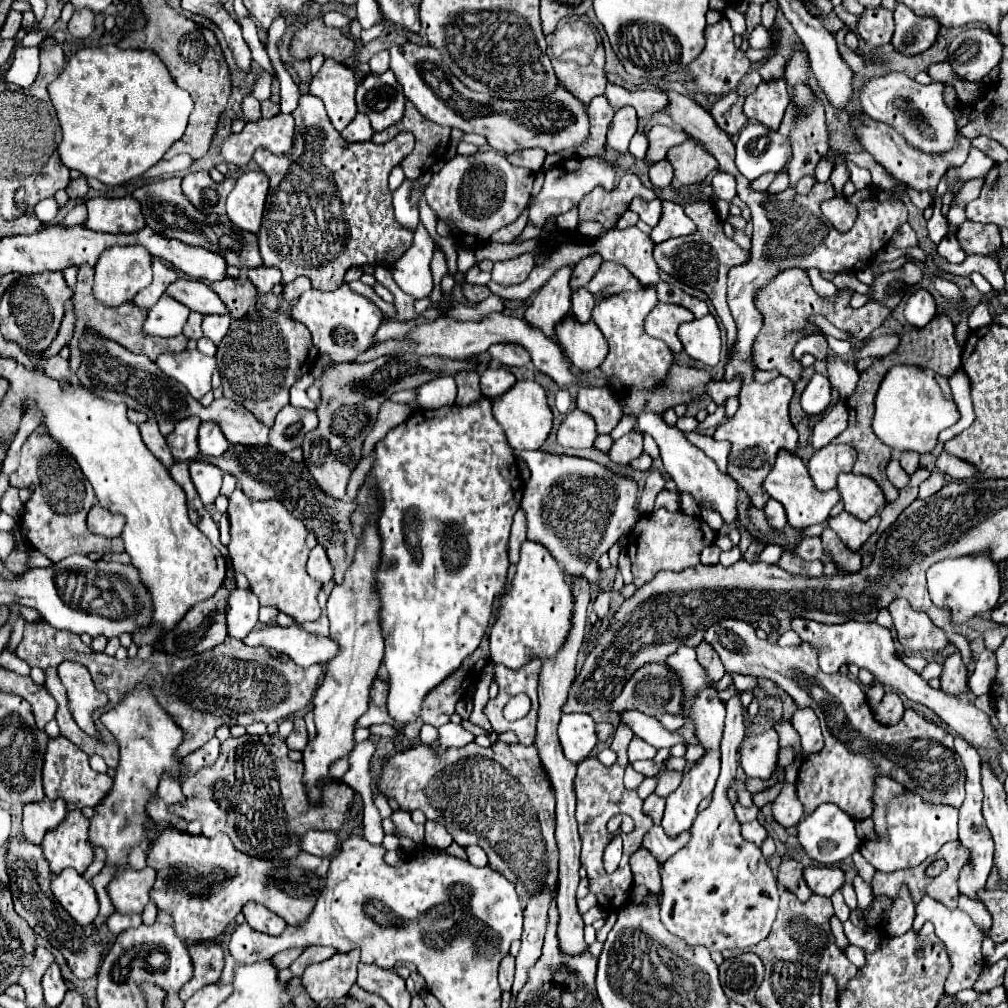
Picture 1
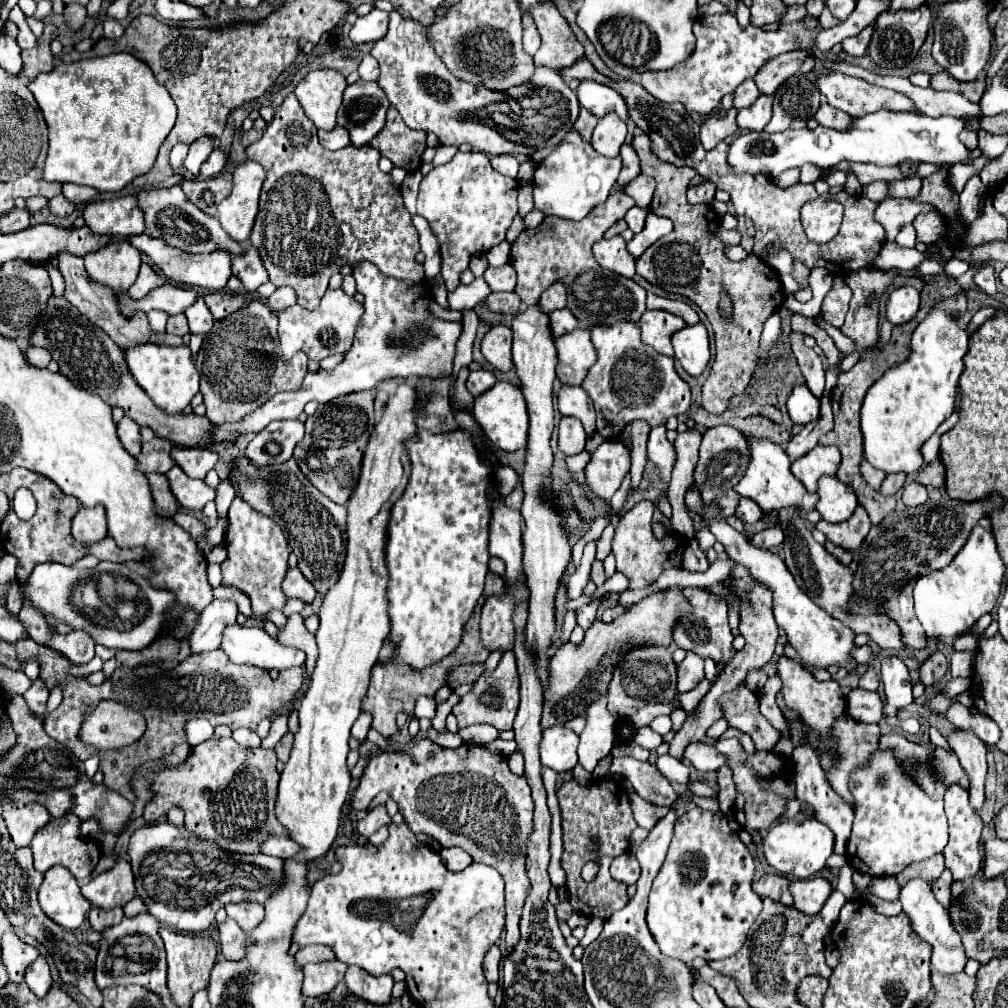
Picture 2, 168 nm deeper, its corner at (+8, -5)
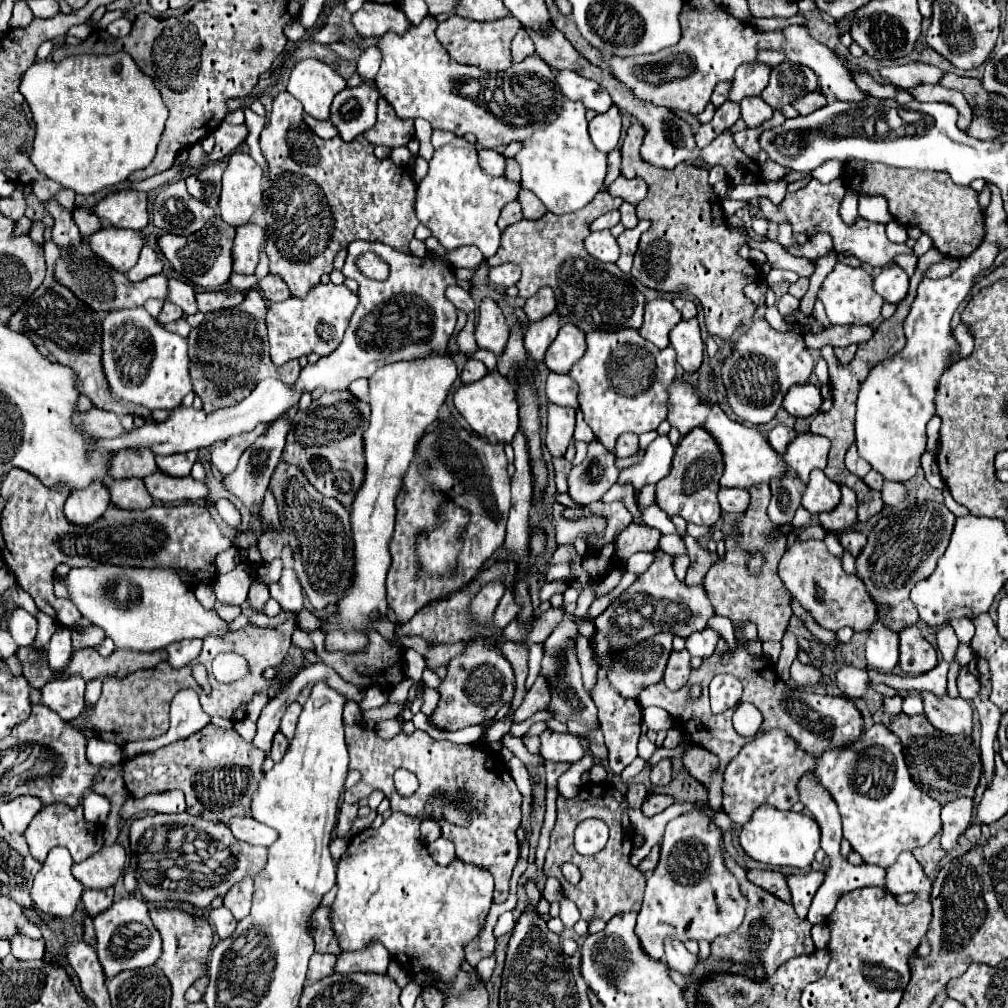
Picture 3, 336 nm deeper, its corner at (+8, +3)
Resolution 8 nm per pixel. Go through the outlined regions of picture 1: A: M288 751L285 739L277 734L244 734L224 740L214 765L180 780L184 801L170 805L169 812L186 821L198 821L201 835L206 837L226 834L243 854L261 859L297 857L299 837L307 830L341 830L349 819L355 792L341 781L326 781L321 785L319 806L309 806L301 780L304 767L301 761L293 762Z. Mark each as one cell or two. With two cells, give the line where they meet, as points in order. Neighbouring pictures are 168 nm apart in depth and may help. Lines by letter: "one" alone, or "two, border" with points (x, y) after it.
A: one

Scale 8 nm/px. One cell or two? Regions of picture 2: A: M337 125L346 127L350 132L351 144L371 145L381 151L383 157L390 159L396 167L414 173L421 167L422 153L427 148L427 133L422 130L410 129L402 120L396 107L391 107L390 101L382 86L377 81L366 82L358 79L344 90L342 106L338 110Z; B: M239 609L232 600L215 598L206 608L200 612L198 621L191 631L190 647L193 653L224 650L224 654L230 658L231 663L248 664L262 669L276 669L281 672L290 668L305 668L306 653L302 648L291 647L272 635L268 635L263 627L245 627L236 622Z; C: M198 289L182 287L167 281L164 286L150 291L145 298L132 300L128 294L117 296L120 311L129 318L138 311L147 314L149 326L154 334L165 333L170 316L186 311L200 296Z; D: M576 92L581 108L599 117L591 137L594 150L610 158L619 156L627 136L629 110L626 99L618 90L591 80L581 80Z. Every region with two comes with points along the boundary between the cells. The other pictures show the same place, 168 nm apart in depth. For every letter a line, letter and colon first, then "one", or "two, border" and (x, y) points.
A: two, border (390, 106), (386, 111), (383, 126), (369, 143)
B: two, border (237, 624), (230, 625), (224, 631), (220, 644), (221, 647)
C: two, border (146, 313), (153, 308), (157, 308), (171, 315)
D: two, border (599, 118), (613, 111), (625, 122)

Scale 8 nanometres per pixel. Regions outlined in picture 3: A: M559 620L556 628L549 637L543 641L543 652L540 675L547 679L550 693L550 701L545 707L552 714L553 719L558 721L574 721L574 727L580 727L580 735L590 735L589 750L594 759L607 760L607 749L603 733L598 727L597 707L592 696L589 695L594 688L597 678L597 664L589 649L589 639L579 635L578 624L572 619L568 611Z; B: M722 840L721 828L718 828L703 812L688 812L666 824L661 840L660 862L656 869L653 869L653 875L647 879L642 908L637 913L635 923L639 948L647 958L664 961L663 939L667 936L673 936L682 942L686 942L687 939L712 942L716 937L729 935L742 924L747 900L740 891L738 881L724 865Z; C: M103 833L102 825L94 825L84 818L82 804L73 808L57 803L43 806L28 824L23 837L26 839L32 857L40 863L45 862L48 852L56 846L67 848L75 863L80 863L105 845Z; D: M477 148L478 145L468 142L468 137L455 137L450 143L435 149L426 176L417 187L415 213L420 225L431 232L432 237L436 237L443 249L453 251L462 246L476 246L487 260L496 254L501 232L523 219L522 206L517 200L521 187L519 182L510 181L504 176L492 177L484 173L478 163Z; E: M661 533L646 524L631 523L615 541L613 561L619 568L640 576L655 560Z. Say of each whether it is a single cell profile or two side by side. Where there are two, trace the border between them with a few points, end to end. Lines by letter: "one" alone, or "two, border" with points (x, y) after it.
A: two, border (579, 636), (575, 639), (575, 647), (582, 684), (588, 692)
B: one
C: one
D: two, border (517, 200), (508, 202), (499, 211), (496, 223), (501, 231)
E: two, border (654, 552), (638, 551), (632, 554), (625, 561), (625, 567)

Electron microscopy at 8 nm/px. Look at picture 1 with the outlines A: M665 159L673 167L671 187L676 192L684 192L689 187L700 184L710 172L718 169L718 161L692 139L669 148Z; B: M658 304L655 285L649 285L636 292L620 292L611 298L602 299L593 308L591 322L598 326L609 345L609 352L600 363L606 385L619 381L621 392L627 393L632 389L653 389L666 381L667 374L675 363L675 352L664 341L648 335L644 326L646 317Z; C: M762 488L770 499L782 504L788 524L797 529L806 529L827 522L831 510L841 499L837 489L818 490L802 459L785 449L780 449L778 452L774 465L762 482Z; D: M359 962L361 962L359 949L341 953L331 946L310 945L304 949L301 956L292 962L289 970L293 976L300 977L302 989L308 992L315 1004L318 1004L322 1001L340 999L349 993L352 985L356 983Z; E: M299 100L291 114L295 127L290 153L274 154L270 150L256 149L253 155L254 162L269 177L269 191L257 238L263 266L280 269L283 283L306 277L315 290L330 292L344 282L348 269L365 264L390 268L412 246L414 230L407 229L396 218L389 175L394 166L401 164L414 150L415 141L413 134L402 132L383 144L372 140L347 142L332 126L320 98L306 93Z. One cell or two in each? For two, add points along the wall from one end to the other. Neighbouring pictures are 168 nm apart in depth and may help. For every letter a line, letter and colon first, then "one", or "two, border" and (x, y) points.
A: one
B: one
C: one
D: two, border (337, 952), (326, 959), (312, 963), (300, 976)
E: one

